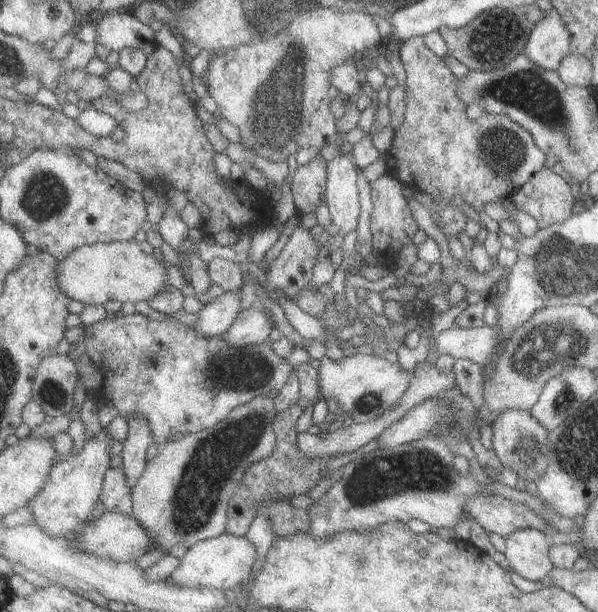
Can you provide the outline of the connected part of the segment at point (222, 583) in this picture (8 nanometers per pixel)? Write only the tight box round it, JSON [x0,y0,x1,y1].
[167,532,256,590]

